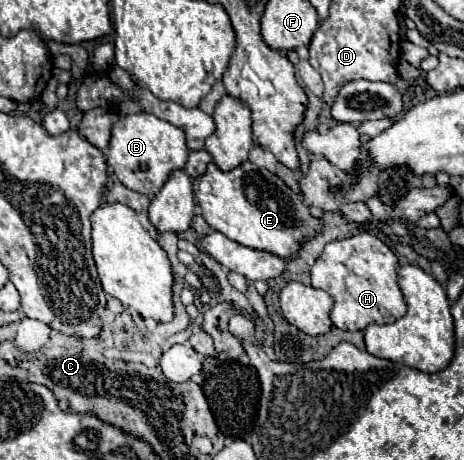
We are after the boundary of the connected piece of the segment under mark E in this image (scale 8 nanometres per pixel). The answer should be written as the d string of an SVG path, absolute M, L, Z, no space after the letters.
M250 161L228 173L210 163L206 173L194 179L194 195L212 229L250 249L276 253L278 257L296 257L300 245L320 233L320 219L310 213L302 197L286 187L280 177Z

